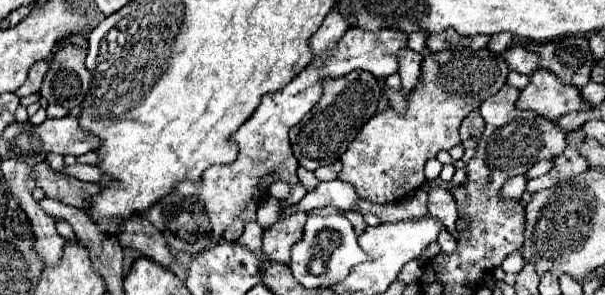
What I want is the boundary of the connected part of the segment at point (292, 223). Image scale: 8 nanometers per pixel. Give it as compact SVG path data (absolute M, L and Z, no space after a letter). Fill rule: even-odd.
M293 213L287 219L279 219L269 231L263 233L263 255L269 261L287 265L291 259L291 247L303 235L303 225L307 221L305 213Z

